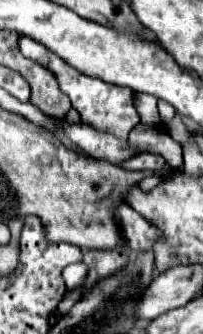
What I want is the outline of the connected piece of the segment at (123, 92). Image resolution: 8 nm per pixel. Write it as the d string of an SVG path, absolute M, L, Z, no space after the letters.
M21 36L17 44L19 44L19 50L25 58L31 58L35 62L45 64L57 76L61 90L71 98L71 106L81 114L81 118L85 118L85 122L93 122L93 126L101 126L101 130L109 130L111 134L117 134L119 138L127 138L129 130L139 124L139 114L137 114L135 104L133 104L133 90L129 90L127 86L107 84L99 78L85 76L79 70L75 70L73 66L69 66L55 52L51 52L43 44L39 44L35 40L29 40L25 36Z

